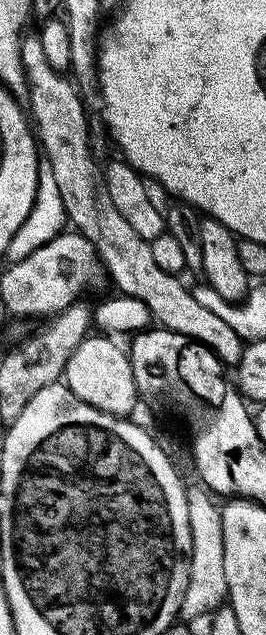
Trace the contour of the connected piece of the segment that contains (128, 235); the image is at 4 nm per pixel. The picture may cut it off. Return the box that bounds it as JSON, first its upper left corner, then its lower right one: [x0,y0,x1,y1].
[19,36,245,367]

